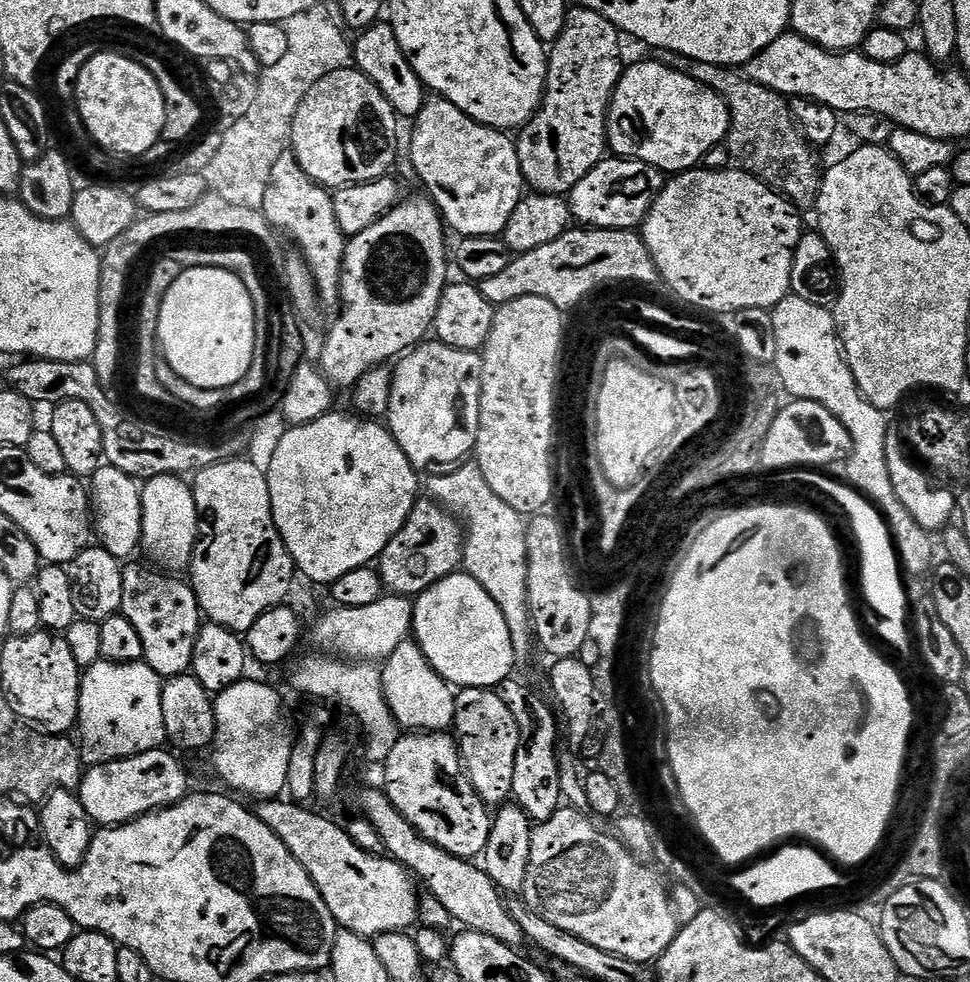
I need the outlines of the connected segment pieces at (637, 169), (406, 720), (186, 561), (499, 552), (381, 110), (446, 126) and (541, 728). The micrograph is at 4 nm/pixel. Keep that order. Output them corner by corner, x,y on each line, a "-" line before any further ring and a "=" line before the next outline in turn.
605,158
600,161
578,186
574,186
567,197
572,218
577,225
585,229
593,228
623,228
636,230
643,225
652,204
658,194
664,189
665,173
659,172
641,160
621,160
619,158
=
415,639
404,640
398,650
394,650
394,654
383,661
380,677
384,683
386,702
401,729
427,734
448,732
455,725
457,693
451,684
435,672
=
160,475
145,481
141,489
143,534
141,547
154,560
162,560
165,571
178,574
191,565
193,550
200,537
200,519
191,485
176,476
=
464,462
458,467
451,469
448,474
443,472
431,475
426,488
430,490
429,495
436,499
443,507
448,509
457,519
464,521
465,544
463,571
471,575
480,586
492,596
492,600
498,604
500,612
508,624
514,650
514,663
522,668
526,665
534,649
534,633
532,631
531,616
528,610
528,551
526,550
526,538
528,537
527,523
525,517
520,512
514,510
512,506
503,502
486,482
485,475
475,462
=
349,66
334,74
326,74
326,78
318,81
310,94
306,94
292,123
290,148
295,152
302,170
318,186
335,190
355,184
368,184
393,171
392,163
396,160
396,123
396,112
390,102
386,102
382,90
378,90
378,86
374,86
374,82
370,82
370,78
366,78
366,74
359,68
=
425,99
424,108
415,117
416,129
412,132
412,168
420,175
422,183
428,187
430,200
438,207
441,217
449,229
457,232
457,237
494,236
499,237
510,222
510,214
525,195
524,175
518,162
516,140
507,131
485,128
471,120
458,106
449,100
=
509,678
498,688
500,697
506,702
510,714
514,714
514,722
518,726
518,754
514,758
514,782
512,796
515,803
527,814
533,822
549,820
562,807
562,797
559,788
559,758
556,746
556,718
548,709
548,704
536,692
531,692
524,684
519,684
516,678

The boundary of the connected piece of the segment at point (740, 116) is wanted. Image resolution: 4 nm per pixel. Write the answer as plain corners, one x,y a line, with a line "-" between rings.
662,49
656,52
656,59
660,65
666,66
667,69
675,70
678,74
686,74
687,77
694,78
699,84
711,88
712,91
719,93
723,98
729,110
728,135
725,137
724,144
733,161
741,168
741,171
758,177
769,188
787,197
797,209
805,210
804,208
808,208
810,210
815,207
817,196
820,193
824,170
819,155
801,135
799,127
792,119
791,105
785,97
778,95
777,92
770,91
768,88
764,88
758,83
754,83
741,73
727,67
696,62
688,57
682,57
678,53

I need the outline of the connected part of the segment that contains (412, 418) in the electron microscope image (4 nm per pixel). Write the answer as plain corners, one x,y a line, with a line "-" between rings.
439,342
428,343
417,344
395,365
386,413
388,431
417,470
436,470
439,464
456,466
471,457
480,421
483,355
454,350

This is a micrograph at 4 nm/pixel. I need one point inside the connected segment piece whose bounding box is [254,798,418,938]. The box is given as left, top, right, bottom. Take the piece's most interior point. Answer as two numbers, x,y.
367,895

